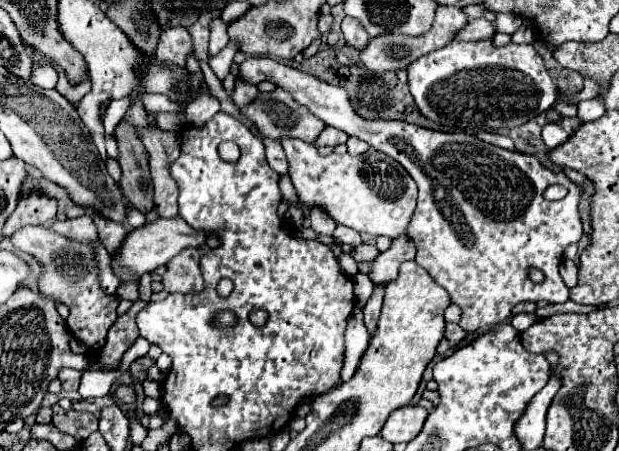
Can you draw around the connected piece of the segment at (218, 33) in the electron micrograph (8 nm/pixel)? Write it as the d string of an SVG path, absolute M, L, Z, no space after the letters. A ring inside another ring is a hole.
M222 19L212 21L212 25L210 25L210 49L208 49L208 57L218 55L224 49L224 45L228 43L226 29L228 27L226 27L226 23Z

